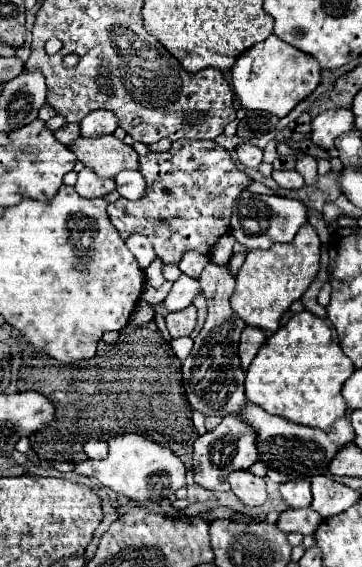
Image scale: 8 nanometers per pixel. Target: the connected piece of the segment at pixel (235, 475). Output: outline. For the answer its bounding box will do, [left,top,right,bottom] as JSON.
[229,470,267,506]

